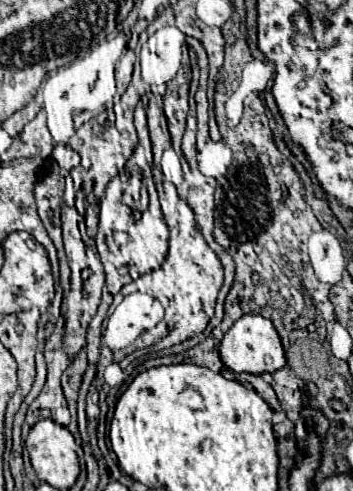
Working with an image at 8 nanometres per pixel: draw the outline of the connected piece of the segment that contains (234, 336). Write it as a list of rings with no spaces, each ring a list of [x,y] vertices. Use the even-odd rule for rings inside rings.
[[[246,314],[232,324],[232,328],[224,334],[224,338],[220,342],[220,360],[224,362],[226,368],[230,368],[232,372],[238,372],[238,374],[240,372],[274,374],[276,370],[286,366],[286,356],[284,356],[280,336],[278,336],[274,324],[260,314]]]

